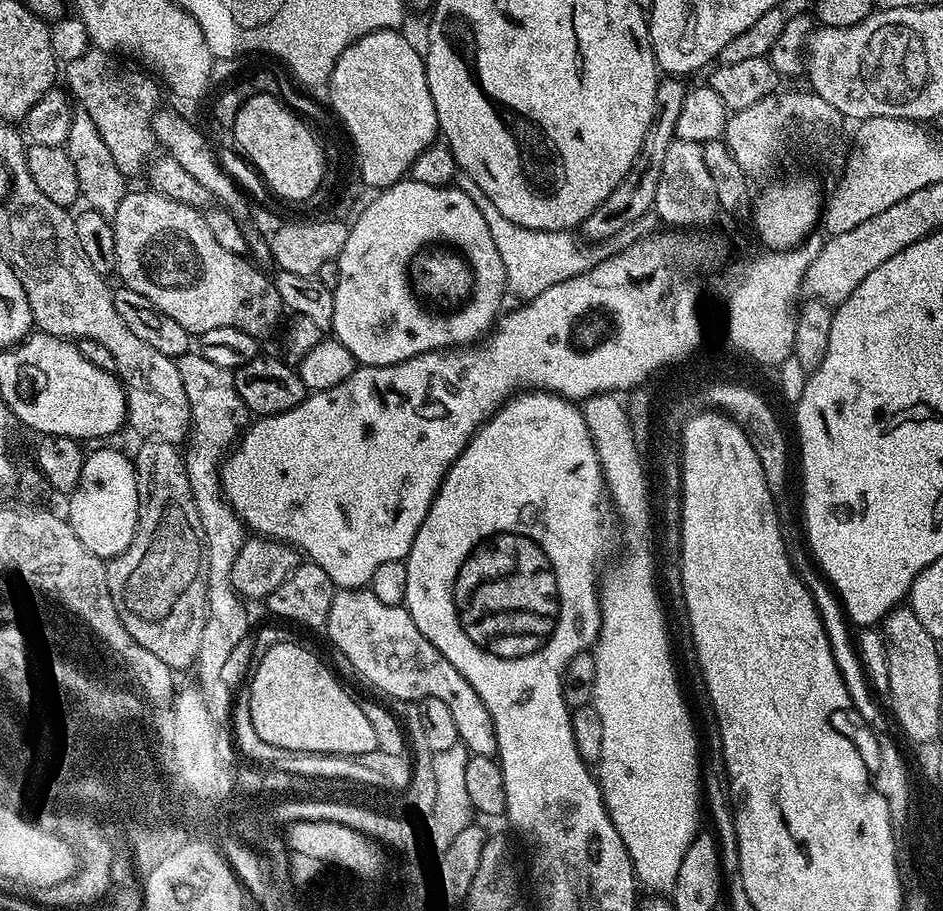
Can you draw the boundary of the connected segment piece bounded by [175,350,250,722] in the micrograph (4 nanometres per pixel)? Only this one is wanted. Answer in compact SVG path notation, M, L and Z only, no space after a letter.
M189 350L186 354L175 357L175 362L182 376L183 389L186 390L190 406L189 428L182 455L190 482L190 494L198 510L206 561L208 617L206 626L202 626L202 639L198 645L194 672L200 675L198 684L205 696L210 718L215 722L228 722L232 718L234 695L232 696L231 690L224 685L224 671L248 632L245 601L232 589L232 571L234 562L238 559L238 550L242 550L246 539L246 525L228 507L222 495L220 470L226 453L249 427L250 413L246 402L242 402L242 394L238 394L238 386L234 386L233 369L217 366L215 362L202 358L198 350Z

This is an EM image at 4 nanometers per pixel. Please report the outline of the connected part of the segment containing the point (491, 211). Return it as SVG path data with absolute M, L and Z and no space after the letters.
M457 171L454 186L478 206L482 218L486 218L486 227L494 237L494 248L502 258L502 266L506 270L506 288L509 293L520 296L521 301L532 300L542 290L554 286L558 282L566 282L566 278L581 276L590 270L600 260L604 259L606 252L600 246L593 246L588 242L581 242L571 231L547 232L546 230L530 230L526 226L518 226L518 222L510 222L510 218L498 211L498 206L482 194L478 182L470 178L470 174Z

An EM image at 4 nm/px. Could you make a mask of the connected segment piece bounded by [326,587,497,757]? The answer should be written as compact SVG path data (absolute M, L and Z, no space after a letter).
M367 587L340 588L332 594L327 632L333 646L352 663L353 670L361 672L378 691L392 696L393 701L421 702L429 696L446 702L454 716L459 743L473 756L497 755L490 710L486 710L474 686L414 626L414 618L410 618L407 608L378 602Z

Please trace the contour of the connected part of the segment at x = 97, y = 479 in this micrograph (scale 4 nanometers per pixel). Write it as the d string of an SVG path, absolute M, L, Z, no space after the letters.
M104 446L93 447L96 449L85 455L81 478L78 479L76 488L67 497L66 519L74 530L74 534L78 534L78 542L82 542L82 546L86 546L86 550L90 550L90 554L99 556L101 560L107 562L113 560L118 554L122 554L126 550L126 546L130 546L138 522L140 503L138 502L138 482L133 457L129 453L127 456L126 453L119 452L116 448L100 447Z

